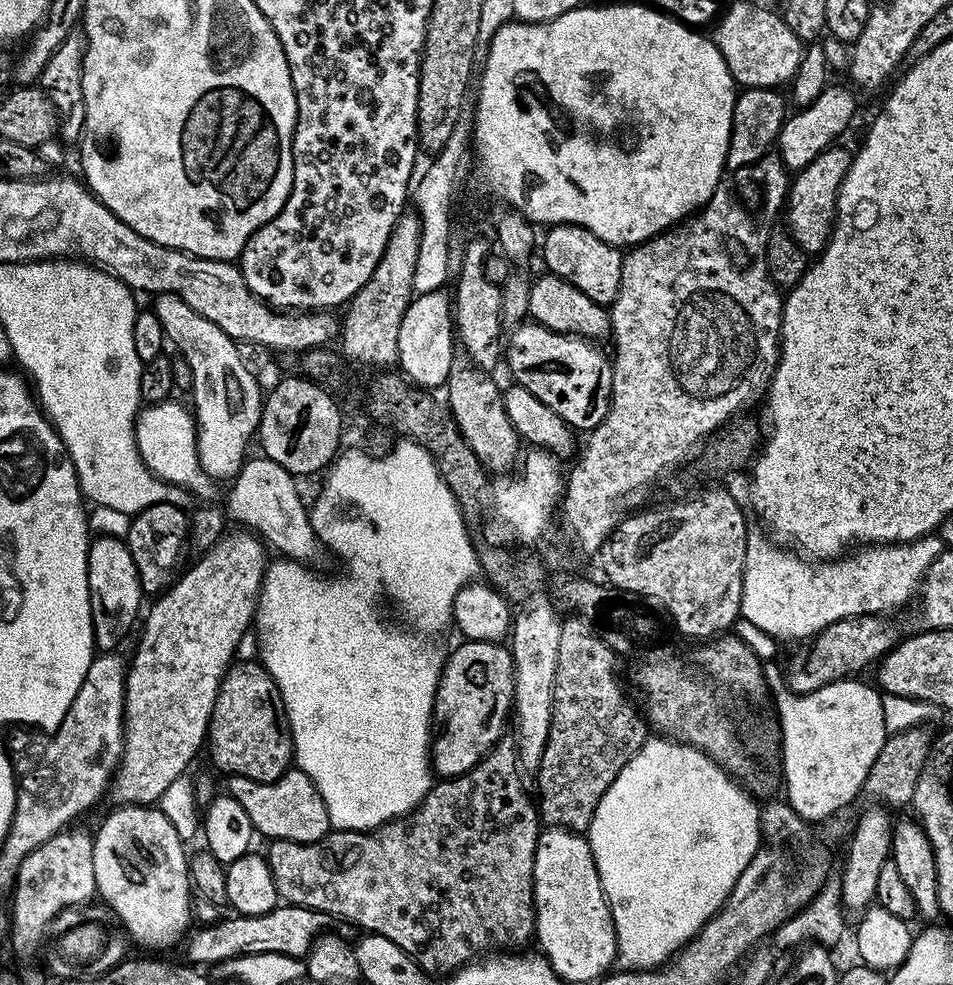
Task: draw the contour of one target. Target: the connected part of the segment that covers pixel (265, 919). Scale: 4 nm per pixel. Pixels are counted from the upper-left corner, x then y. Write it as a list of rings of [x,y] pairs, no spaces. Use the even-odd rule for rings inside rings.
[[[281,903],[270,909],[268,913],[257,916],[232,914],[216,924],[197,927],[197,932],[193,931],[187,937],[183,947],[185,946],[184,952],[188,955],[187,963],[192,966],[204,966],[200,964],[215,966],[222,963],[223,960],[244,955],[280,954],[293,958],[304,958],[312,951],[318,934],[327,933],[334,929],[332,927],[337,927],[337,924],[336,917],[325,912],[315,912],[302,906]]]

